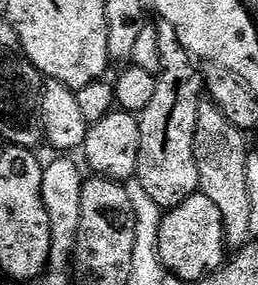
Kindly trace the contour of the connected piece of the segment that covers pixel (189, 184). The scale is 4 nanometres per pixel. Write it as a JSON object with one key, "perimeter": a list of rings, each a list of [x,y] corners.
{"perimeter":[[[162,22],[156,23],[155,29],[161,49],[161,66],[153,102],[149,102],[149,106],[145,106],[145,110],[139,116],[141,154],[135,176],[137,181],[139,180],[138,187],[145,189],[149,198],[153,198],[153,202],[157,202],[159,208],[170,210],[181,206],[185,198],[199,192],[193,142],[199,105],[205,92],[205,80],[201,72],[195,69],[197,64],[191,53],[185,50],[181,38],[177,38],[177,30]]]}

